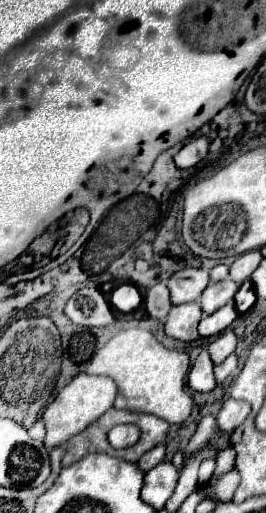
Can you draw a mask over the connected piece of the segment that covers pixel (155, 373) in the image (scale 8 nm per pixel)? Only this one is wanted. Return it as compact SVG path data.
M129 328L115 334L91 360L89 374L103 374L117 382L119 394L115 408L155 414L169 424L181 424L193 410L193 398L185 390L185 376L189 372L189 356L185 352L169 350L149 330Z

